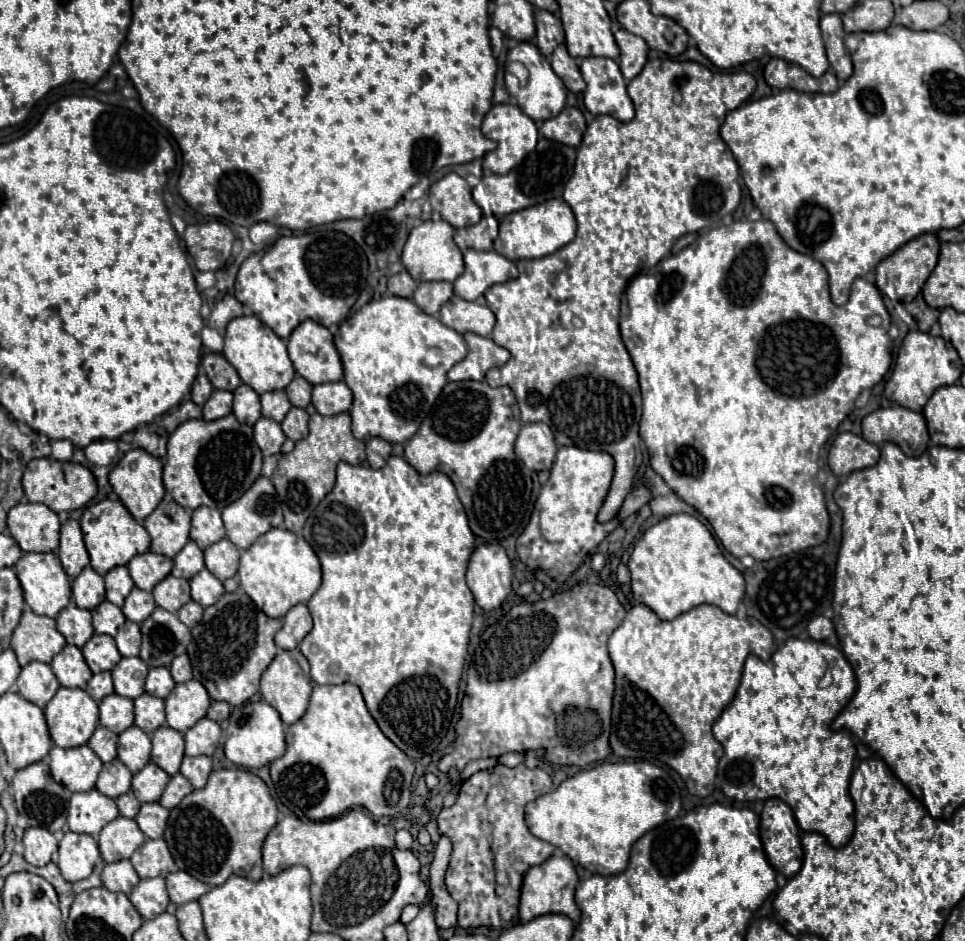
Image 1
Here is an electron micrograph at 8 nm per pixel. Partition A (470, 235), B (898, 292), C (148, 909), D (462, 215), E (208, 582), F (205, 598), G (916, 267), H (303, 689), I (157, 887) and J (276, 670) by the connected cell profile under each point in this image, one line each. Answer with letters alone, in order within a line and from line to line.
A
B G
C I
D
E F
H J

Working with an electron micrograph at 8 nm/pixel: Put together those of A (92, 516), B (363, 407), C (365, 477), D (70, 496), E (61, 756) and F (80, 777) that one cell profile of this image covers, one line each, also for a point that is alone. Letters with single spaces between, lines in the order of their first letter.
A
B
C
D
E F

